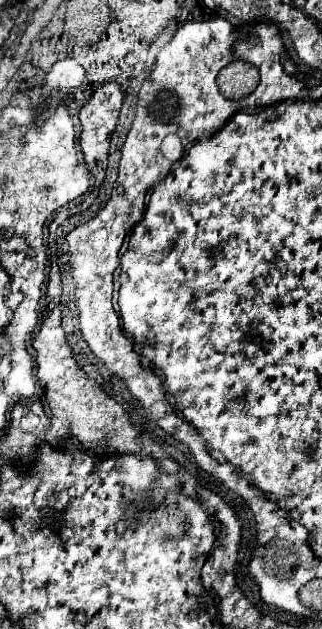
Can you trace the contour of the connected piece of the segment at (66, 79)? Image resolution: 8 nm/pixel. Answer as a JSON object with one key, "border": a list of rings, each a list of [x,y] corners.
{"border":[[[73,57],[57,61],[51,67],[51,71],[47,73],[45,81],[43,81],[43,87],[45,87],[43,97],[47,97],[47,93],[53,91],[53,89],[73,89],[73,87],[79,87],[85,81],[85,75],[87,75],[85,69]]]}

